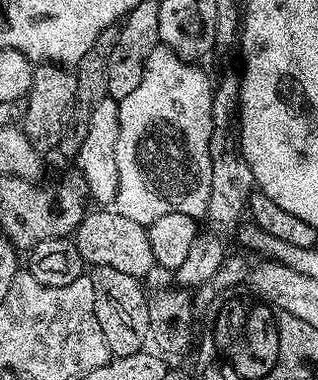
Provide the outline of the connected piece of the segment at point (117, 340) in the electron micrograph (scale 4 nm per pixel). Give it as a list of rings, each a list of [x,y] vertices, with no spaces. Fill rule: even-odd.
[[[113,268],[91,269],[94,286],[94,314],[98,318],[98,326],[102,326],[102,334],[106,334],[106,346],[113,356],[129,356],[141,351],[150,340],[150,314],[148,313],[149,297],[144,296],[144,288],[139,279],[130,274],[122,274],[122,270]]]

